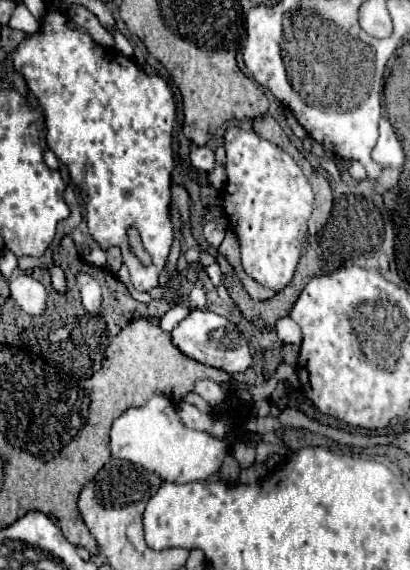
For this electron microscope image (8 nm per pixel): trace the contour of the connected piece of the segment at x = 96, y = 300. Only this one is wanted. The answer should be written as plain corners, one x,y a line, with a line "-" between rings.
79,273
77,275
77,285
79,285
79,291
81,291
81,303
83,307
89,311
89,313
95,313
101,305
101,289
99,289
99,283
85,275
85,273

